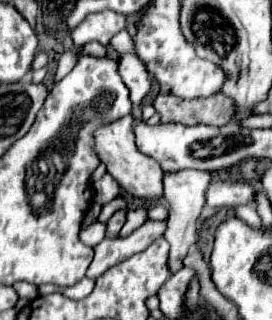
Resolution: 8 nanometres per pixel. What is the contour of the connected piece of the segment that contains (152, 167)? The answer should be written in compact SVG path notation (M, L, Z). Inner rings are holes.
M124 116L118 118L116 122L108 124L108 126L100 126L100 130L96 130L94 134L94 150L100 158L100 162L106 166L108 174L132 196L138 198L156 198L162 196L162 168L160 164L156 164L156 160L148 158L146 154L140 154L140 150L136 150L136 136L134 136L134 118L132 116Z

